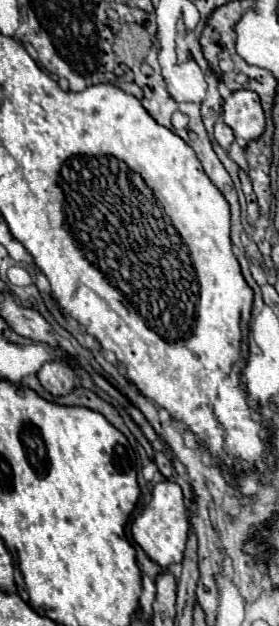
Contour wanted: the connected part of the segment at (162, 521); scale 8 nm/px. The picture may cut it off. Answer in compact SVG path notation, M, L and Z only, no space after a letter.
M160 481L152 489L152 501L144 507L144 511L140 513L140 517L136 517L132 525L134 541L146 551L146 555L154 563L158 563L162 569L168 569L170 565L182 561L188 531L190 531L190 525L186 519L186 505L184 505L182 489L172 481Z

